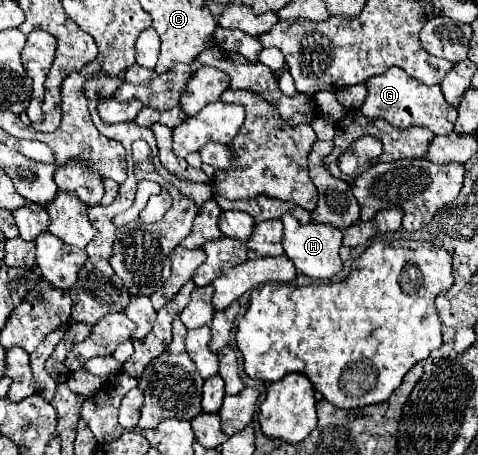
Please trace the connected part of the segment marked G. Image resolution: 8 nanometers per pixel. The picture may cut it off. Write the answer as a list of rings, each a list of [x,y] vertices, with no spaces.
[[[392,67],[382,75],[370,77],[366,85],[368,85],[368,97],[362,105],[362,113],[366,117],[372,117],[372,119],[382,117],[398,129],[420,125],[420,127],[428,127],[436,135],[448,135],[454,131],[456,107],[450,107],[450,103],[446,103],[440,85],[428,87],[422,81],[406,75],[406,71],[402,71],[400,67]]]

